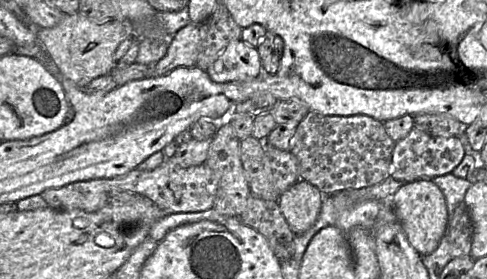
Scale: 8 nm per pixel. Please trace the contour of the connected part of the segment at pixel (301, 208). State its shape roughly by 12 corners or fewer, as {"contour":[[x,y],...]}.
{"contour":[[299,180],[279,208],[294,235],[316,222],[323,194]]}

